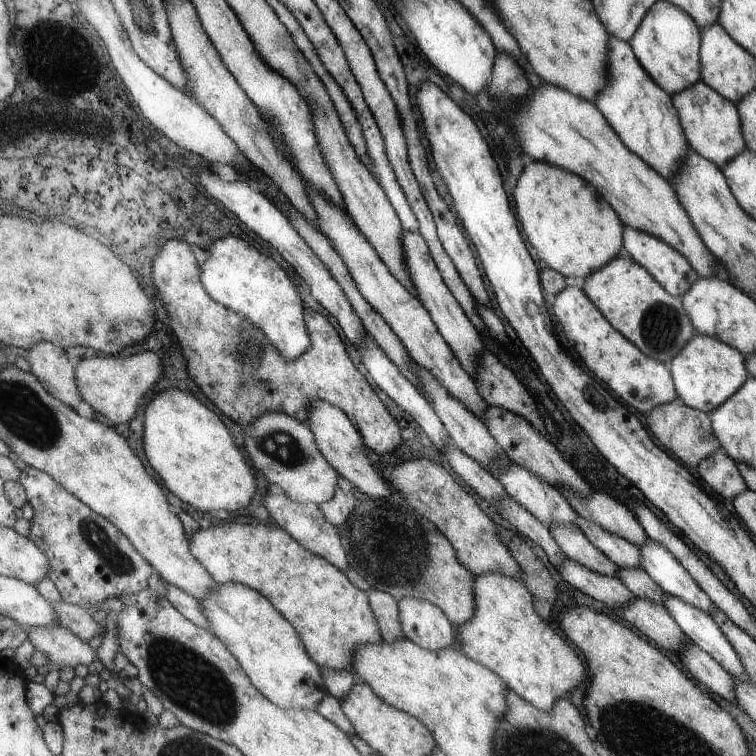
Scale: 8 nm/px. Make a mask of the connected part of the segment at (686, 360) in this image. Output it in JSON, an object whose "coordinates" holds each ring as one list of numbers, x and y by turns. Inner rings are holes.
{"coordinates":[[695,334,684,349,667,363,673,373,678,398,689,407,712,412,729,400,749,378,746,356,716,337]]}

